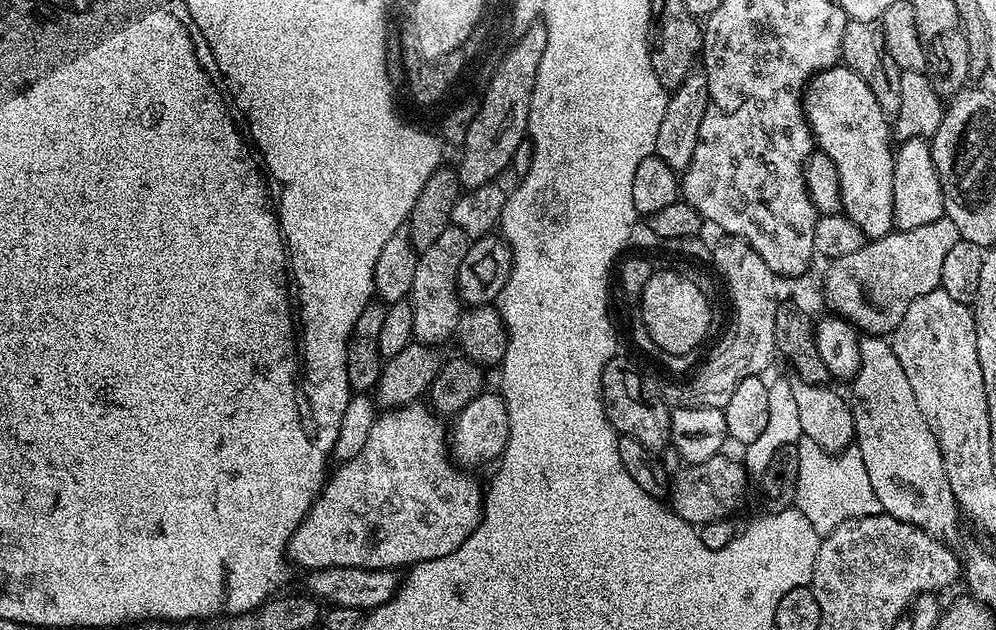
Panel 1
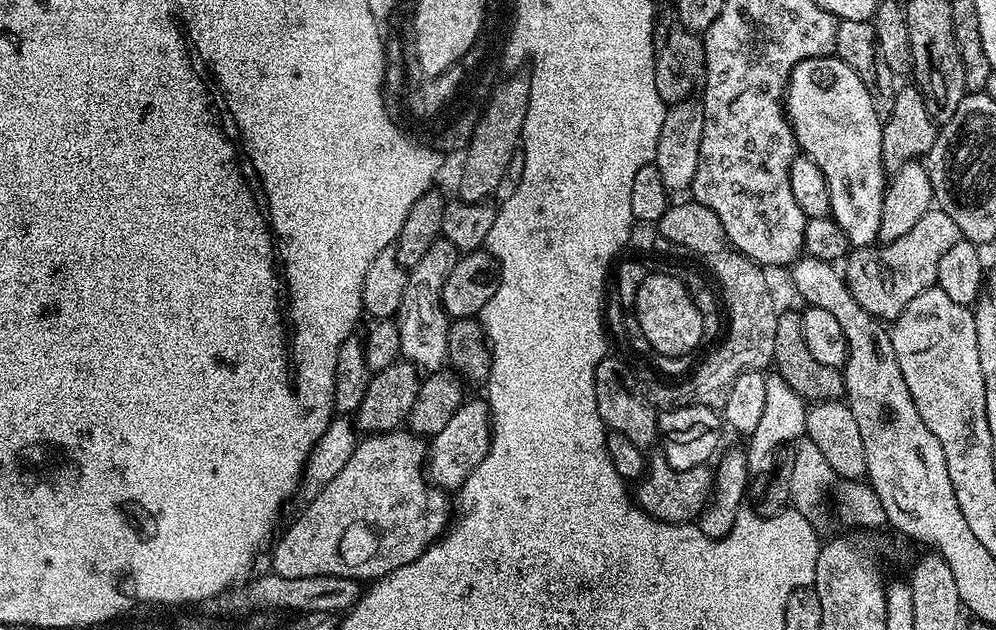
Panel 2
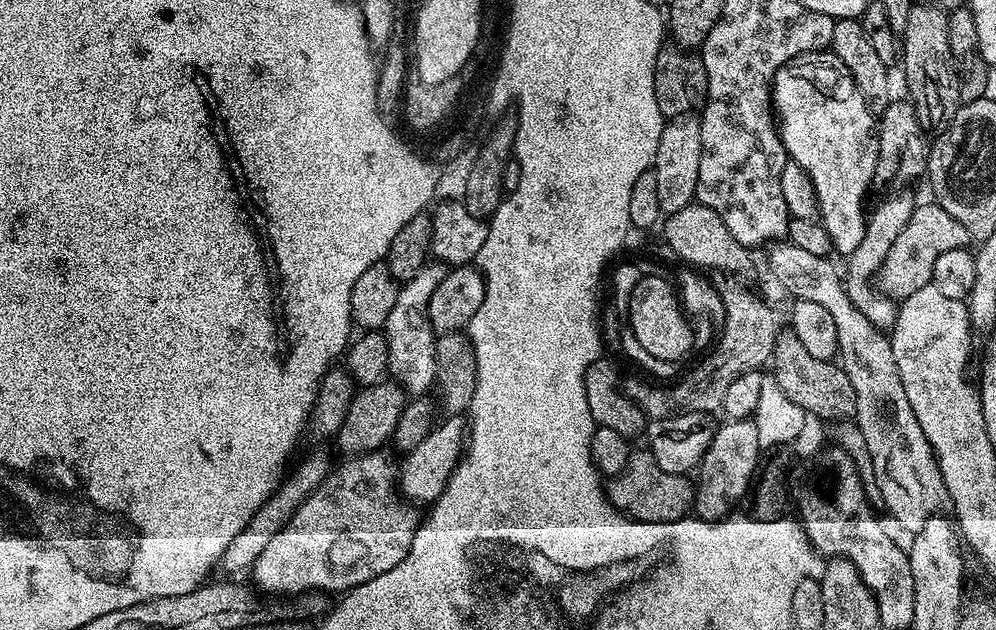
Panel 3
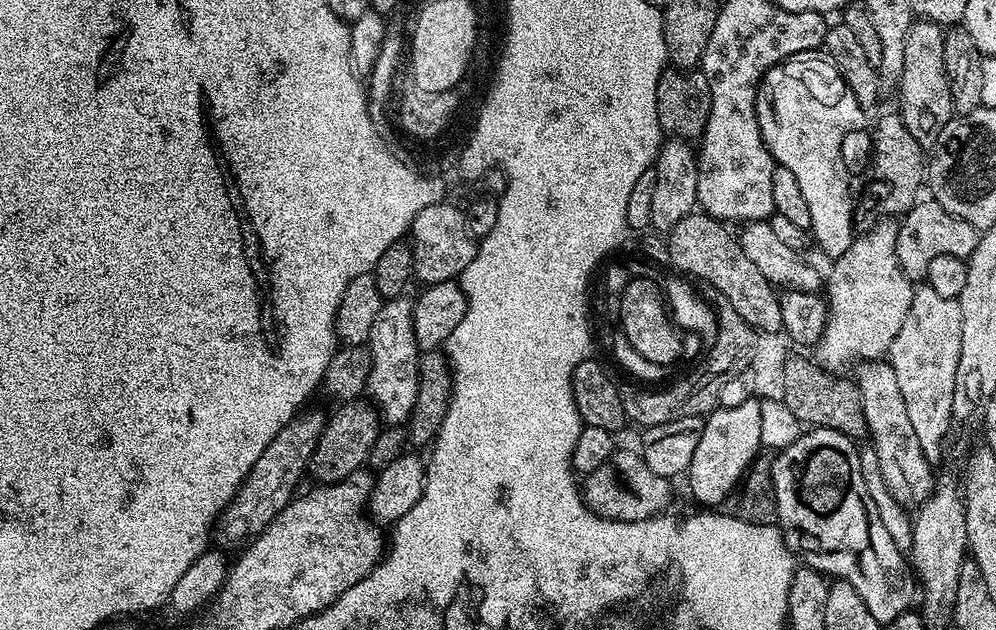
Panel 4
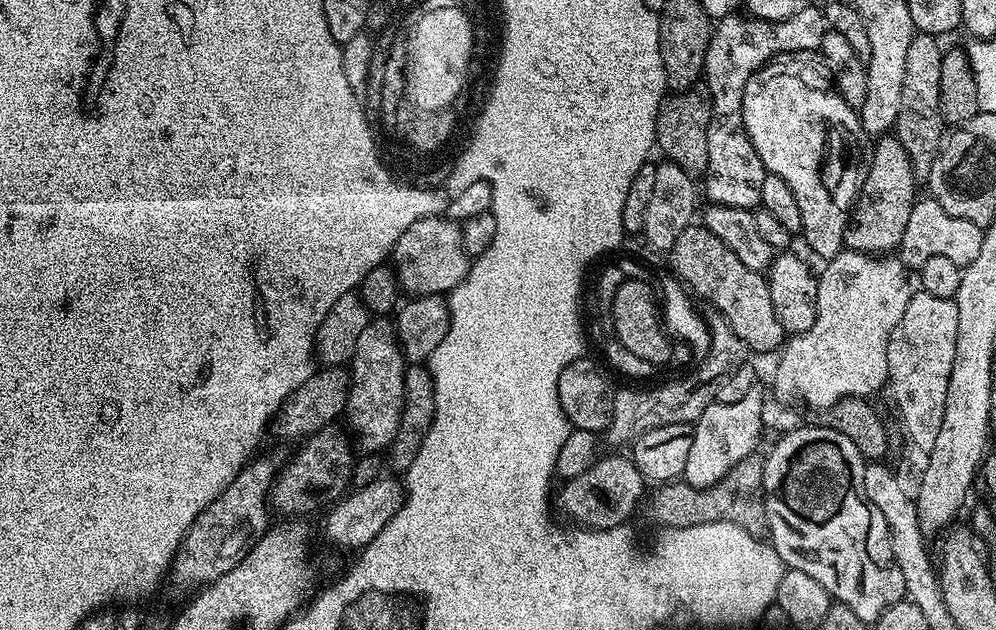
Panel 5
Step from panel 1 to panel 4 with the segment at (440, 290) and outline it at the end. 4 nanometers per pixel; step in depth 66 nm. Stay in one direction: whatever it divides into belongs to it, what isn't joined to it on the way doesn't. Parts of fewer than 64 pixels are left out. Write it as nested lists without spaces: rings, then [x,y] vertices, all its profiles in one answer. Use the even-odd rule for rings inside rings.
[[[392,298],[382,306],[382,310],[378,310],[378,318],[374,318],[374,326],[368,335],[366,347],[372,356],[367,395],[371,403],[376,405],[385,425],[403,425],[414,410],[422,352],[416,338],[416,318],[411,299]]]

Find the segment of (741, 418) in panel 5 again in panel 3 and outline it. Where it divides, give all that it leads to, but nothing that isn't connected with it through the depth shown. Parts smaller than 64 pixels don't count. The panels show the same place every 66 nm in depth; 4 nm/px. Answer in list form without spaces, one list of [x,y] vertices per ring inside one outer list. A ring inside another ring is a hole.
[[[752,418],[728,420],[712,433],[712,441],[700,460],[694,476],[696,499],[694,512],[701,520],[723,520],[733,511],[740,499],[749,495],[754,484],[754,473],[762,460],[759,446],[758,426]],[[700,472],[700,473],[699,473]],[[697,475],[697,476],[696,476]]]

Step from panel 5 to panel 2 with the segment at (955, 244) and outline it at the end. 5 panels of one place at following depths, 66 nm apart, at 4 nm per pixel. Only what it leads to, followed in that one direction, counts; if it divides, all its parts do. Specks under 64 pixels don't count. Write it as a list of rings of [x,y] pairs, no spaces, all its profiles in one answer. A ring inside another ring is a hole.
[[[931,207],[918,222],[914,222],[914,230],[906,230],[902,238],[894,238],[894,242],[884,244],[873,250],[871,247],[855,249],[847,257],[846,265],[842,275],[848,281],[848,290],[862,306],[872,316],[881,322],[895,322],[922,294],[922,290],[933,287],[938,278],[938,261],[942,259],[942,254],[954,246],[954,242],[961,240],[960,231],[950,218],[938,207]],[[880,248],[880,249],[879,249]],[[876,251],[877,252],[872,252]]]

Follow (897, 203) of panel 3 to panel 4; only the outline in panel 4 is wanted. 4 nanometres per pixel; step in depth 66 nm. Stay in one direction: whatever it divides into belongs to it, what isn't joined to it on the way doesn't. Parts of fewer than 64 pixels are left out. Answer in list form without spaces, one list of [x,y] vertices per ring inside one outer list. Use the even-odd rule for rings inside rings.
[[[889,218],[886,220],[880,220],[874,225],[874,227],[863,231],[860,235],[857,235],[853,239],[850,250],[846,250],[846,254],[835,257],[831,261],[832,269],[826,272],[826,303],[828,305],[828,321],[826,322],[826,330],[822,334],[820,343],[815,345],[814,352],[816,352],[815,359],[818,361],[821,368],[825,370],[844,370],[849,366],[855,365],[857,362],[863,360],[879,360],[887,353],[891,348],[894,338],[898,334],[898,330],[902,330],[902,321],[906,318],[907,312],[910,311],[910,302],[912,301],[912,294],[914,291],[913,281],[908,279],[908,275],[902,270],[902,266],[898,262],[896,257],[896,243],[898,242],[898,234],[900,233],[900,224],[895,219]]]

